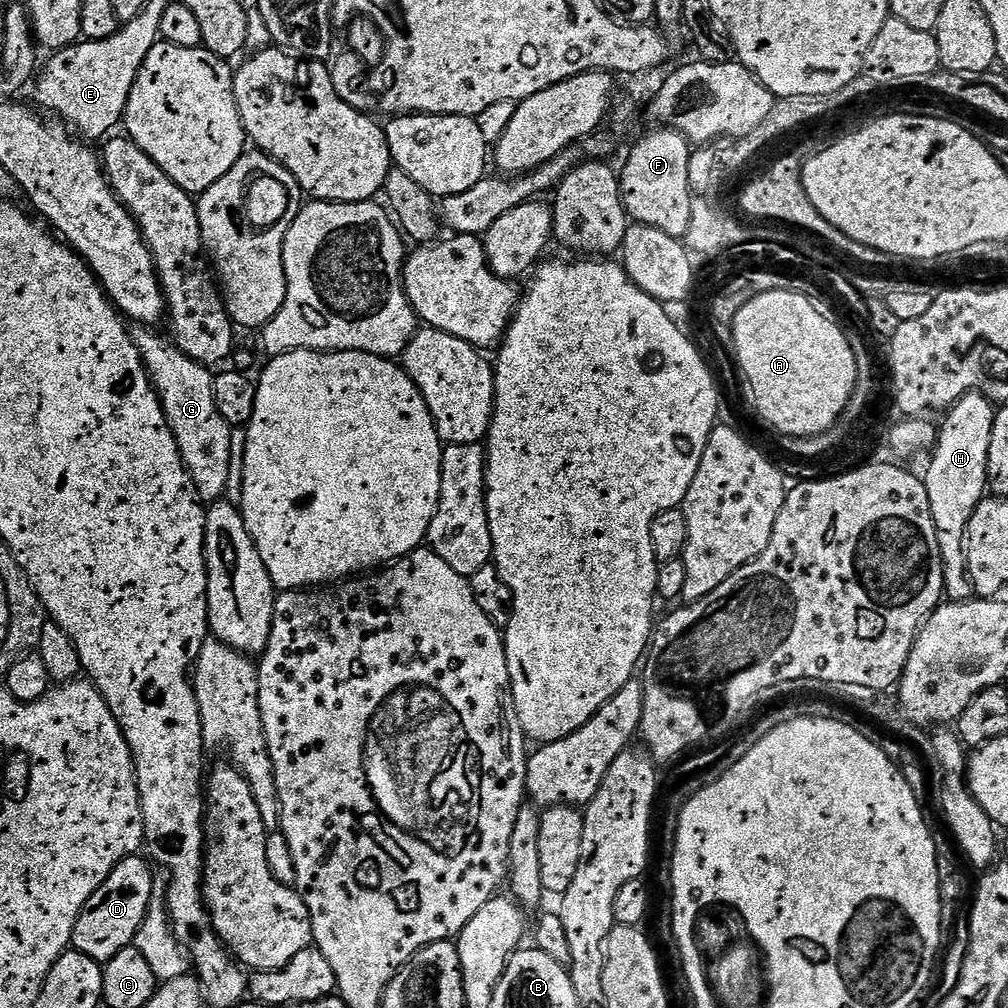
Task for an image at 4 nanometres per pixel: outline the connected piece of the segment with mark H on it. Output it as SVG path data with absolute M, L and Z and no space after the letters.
M967 392L957 404L947 409L944 425L939 425L936 443L931 449L932 461L928 469L922 472L926 486L926 498L930 498L930 514L934 518L934 530L938 534L938 550L942 554L944 567L944 594L951 602L962 602L973 599L974 589L968 573L968 527L970 518L974 518L974 510L985 500L988 486L988 459L990 458L990 433L994 430L994 418L997 405L988 400L981 392Z

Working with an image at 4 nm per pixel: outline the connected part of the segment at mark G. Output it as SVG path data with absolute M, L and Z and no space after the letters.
M133 323L132 340L142 354L142 362L148 371L156 393L160 395L166 422L178 442L178 450L188 467L190 478L199 490L201 499L215 502L227 492L228 479L232 476L232 425L218 414L214 402L214 372L207 364L194 362L167 335L155 327Z

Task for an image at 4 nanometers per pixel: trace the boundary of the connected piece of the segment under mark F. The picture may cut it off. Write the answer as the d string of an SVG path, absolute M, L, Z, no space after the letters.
M652 132L649 136L644 136L632 148L632 153L628 156L628 161L624 164L624 169L619 169L620 189L624 205L628 211L629 217L637 224L654 226L666 234L677 238L684 238L687 230L690 228L691 220L691 202L694 197L692 187L690 186L690 170L688 163L692 157L694 148L685 136L679 134L667 134L668 136L659 136Z

